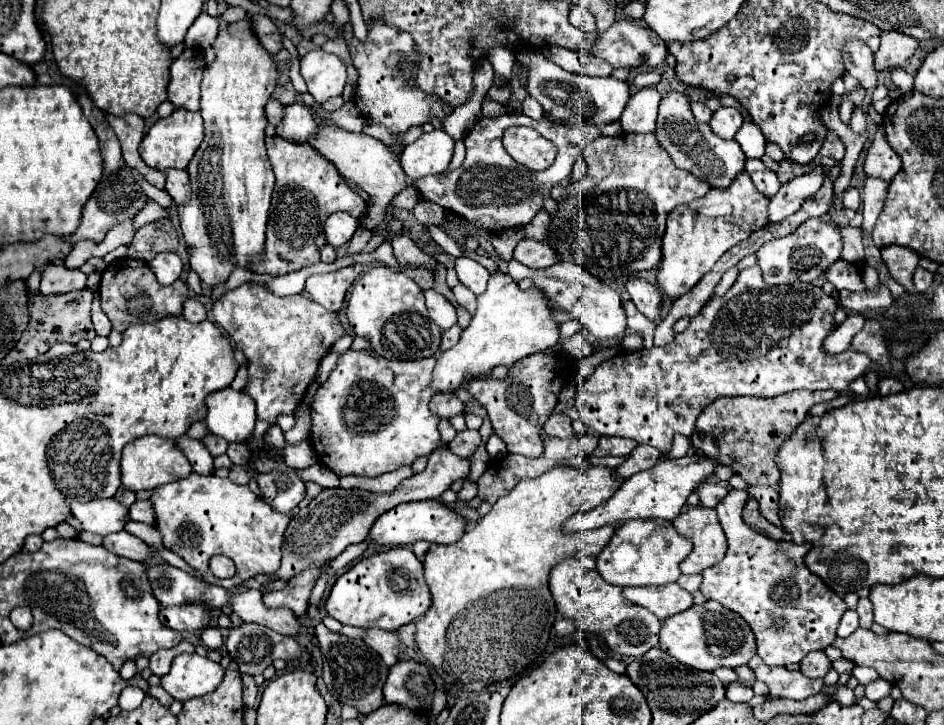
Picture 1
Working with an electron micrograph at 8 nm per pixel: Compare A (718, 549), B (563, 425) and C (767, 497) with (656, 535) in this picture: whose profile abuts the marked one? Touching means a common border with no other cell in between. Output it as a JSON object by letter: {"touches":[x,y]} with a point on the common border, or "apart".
{"A":{"touches":[687,539]},"B":"apart","C":"apart"}

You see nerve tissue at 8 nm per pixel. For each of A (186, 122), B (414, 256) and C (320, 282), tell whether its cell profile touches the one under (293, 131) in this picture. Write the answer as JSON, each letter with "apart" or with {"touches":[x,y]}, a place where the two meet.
{"A":"apart","B":"apart","C":"apart"}

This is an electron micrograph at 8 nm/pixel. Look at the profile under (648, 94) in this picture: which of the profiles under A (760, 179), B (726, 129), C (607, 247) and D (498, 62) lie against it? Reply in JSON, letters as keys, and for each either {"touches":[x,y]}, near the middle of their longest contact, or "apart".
{"A":"apart","B":"apart","C":{"touches":[638,133]},"D":"apart"}

